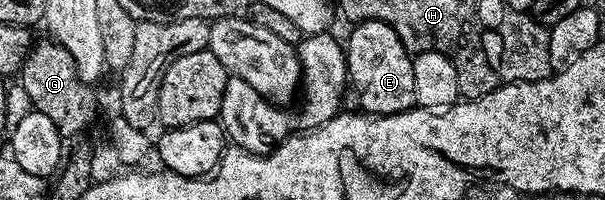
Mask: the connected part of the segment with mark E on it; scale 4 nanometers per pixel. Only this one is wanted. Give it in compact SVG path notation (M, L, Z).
M361 20L345 40L347 74L352 89L359 91L358 107L373 116L392 116L416 107L413 56L397 38L397 30L380 20Z

